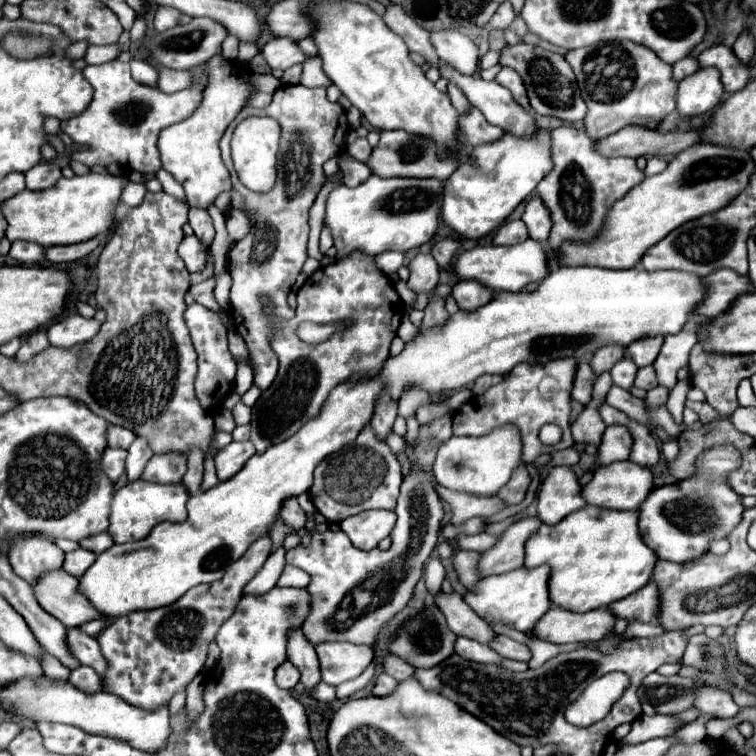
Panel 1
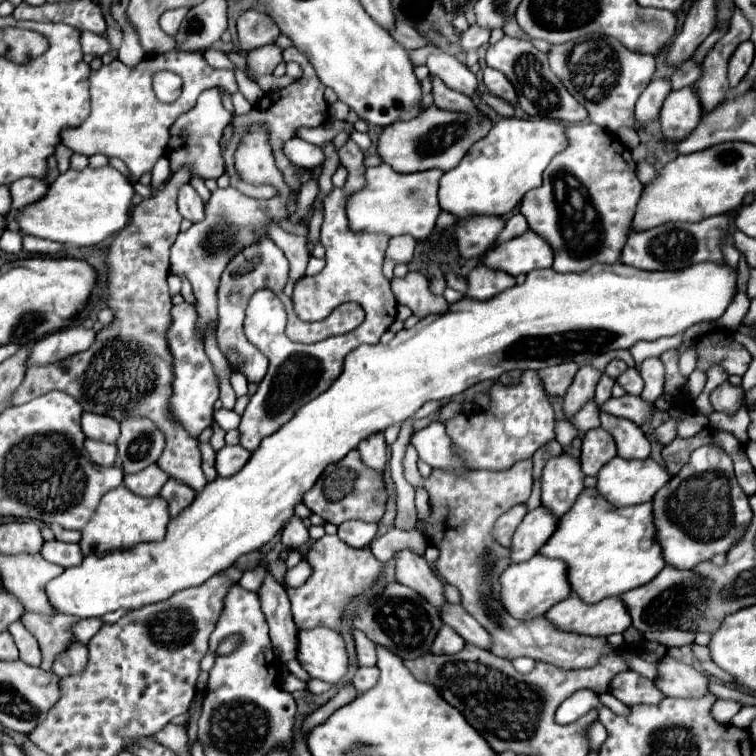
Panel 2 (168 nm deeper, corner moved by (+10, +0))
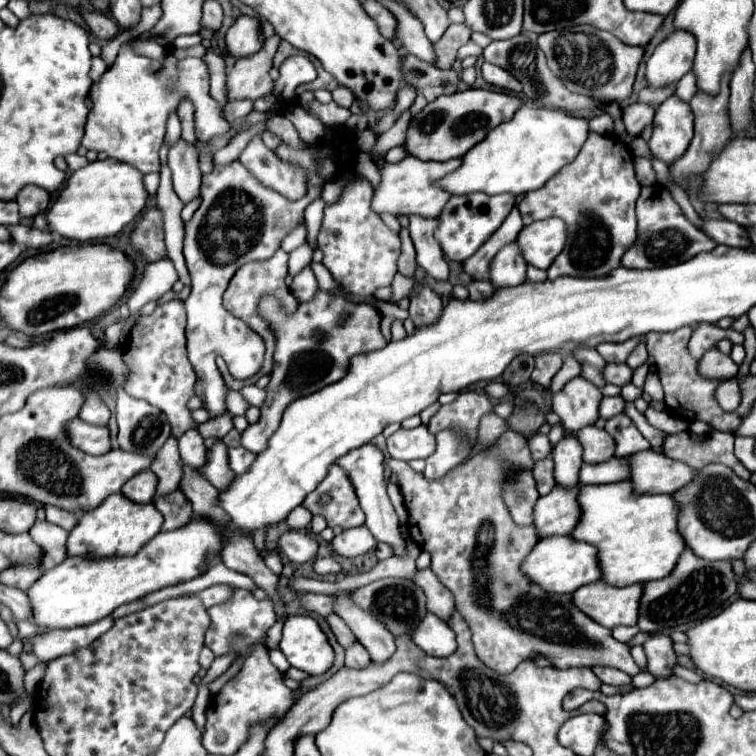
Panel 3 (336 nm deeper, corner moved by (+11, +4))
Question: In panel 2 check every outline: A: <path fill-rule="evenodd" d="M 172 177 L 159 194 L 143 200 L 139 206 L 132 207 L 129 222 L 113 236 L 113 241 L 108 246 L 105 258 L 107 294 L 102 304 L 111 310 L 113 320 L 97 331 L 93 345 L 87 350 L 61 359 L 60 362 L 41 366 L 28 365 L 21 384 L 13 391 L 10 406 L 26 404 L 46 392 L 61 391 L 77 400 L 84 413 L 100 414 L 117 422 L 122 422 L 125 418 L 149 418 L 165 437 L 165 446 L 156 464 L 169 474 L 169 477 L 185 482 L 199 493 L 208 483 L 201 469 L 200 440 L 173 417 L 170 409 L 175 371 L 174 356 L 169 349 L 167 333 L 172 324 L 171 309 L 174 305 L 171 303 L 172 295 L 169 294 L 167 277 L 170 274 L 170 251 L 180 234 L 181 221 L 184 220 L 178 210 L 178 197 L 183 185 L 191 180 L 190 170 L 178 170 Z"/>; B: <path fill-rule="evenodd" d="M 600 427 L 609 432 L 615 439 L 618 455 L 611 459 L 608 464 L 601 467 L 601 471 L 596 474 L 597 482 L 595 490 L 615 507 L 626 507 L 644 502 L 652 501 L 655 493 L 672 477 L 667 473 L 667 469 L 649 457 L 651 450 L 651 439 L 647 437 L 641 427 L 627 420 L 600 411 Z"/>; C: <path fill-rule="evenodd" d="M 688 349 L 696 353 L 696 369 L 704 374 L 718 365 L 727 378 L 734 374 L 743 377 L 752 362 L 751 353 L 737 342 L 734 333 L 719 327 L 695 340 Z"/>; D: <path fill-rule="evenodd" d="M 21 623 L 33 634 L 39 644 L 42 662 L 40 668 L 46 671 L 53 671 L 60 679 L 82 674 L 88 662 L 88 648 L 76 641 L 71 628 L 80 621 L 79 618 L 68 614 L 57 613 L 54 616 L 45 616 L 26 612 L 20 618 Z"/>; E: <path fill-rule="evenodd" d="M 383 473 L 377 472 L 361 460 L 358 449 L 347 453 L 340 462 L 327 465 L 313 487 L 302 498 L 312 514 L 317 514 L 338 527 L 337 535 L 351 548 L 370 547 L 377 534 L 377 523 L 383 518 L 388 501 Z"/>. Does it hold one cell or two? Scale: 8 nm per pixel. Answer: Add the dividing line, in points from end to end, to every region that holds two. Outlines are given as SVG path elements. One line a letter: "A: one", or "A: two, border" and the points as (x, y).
A: one
B: two, border (617, 455), (625, 459), (645, 459), (648, 457)
C: one
D: two, border (76, 641), (54, 660), (52, 670)
E: two, border (376, 523), (374, 521), (349, 519), (337, 526)

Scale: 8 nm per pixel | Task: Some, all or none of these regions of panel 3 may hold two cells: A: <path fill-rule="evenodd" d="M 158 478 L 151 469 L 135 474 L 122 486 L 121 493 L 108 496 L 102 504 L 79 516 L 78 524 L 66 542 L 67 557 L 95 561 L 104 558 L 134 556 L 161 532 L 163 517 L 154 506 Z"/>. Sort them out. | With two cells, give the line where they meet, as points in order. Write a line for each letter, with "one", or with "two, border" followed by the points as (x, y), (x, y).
A: two, border (121, 492), (128, 499), (138, 503), (152, 503)

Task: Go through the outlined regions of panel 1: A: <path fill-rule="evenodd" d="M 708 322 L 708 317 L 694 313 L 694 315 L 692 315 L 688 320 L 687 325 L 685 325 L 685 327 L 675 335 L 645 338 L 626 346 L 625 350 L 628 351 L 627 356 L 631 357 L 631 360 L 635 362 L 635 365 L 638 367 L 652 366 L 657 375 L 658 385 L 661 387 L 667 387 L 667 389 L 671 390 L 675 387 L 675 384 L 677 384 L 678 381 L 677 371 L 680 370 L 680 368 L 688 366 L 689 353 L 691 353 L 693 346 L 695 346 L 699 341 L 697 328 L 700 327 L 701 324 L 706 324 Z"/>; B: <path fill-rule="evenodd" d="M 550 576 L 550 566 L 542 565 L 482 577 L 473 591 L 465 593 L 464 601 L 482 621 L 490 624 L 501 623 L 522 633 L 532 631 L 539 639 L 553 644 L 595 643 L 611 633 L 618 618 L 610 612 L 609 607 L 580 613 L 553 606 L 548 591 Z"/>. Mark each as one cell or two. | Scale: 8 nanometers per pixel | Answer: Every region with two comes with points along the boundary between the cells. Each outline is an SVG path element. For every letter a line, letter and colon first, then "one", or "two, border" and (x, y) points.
A: two, border (664, 337), (658, 351), (652, 365)
B: two, border (552, 605), (534, 624), (532, 630)

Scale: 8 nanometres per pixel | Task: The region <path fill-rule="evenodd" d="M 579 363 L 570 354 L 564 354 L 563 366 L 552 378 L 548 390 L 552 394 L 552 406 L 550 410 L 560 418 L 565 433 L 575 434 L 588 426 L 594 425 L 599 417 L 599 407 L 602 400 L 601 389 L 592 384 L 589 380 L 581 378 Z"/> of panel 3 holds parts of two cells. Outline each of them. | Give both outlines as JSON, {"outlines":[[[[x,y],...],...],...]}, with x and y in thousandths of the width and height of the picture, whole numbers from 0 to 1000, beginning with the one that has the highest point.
{"outlines":[[[[746,468],[745,484],[741,487],[741,491],[735,493],[734,500],[730,500],[725,516],[730,522],[741,519],[743,512],[751,507],[753,503],[758,503],[758,500],[767,496],[767,491],[766,480],[758,475],[754,468]]],[[[765,496],[730,522],[728,542],[741,553],[747,573],[762,575],[791,556],[796,525],[795,515]]]]}

